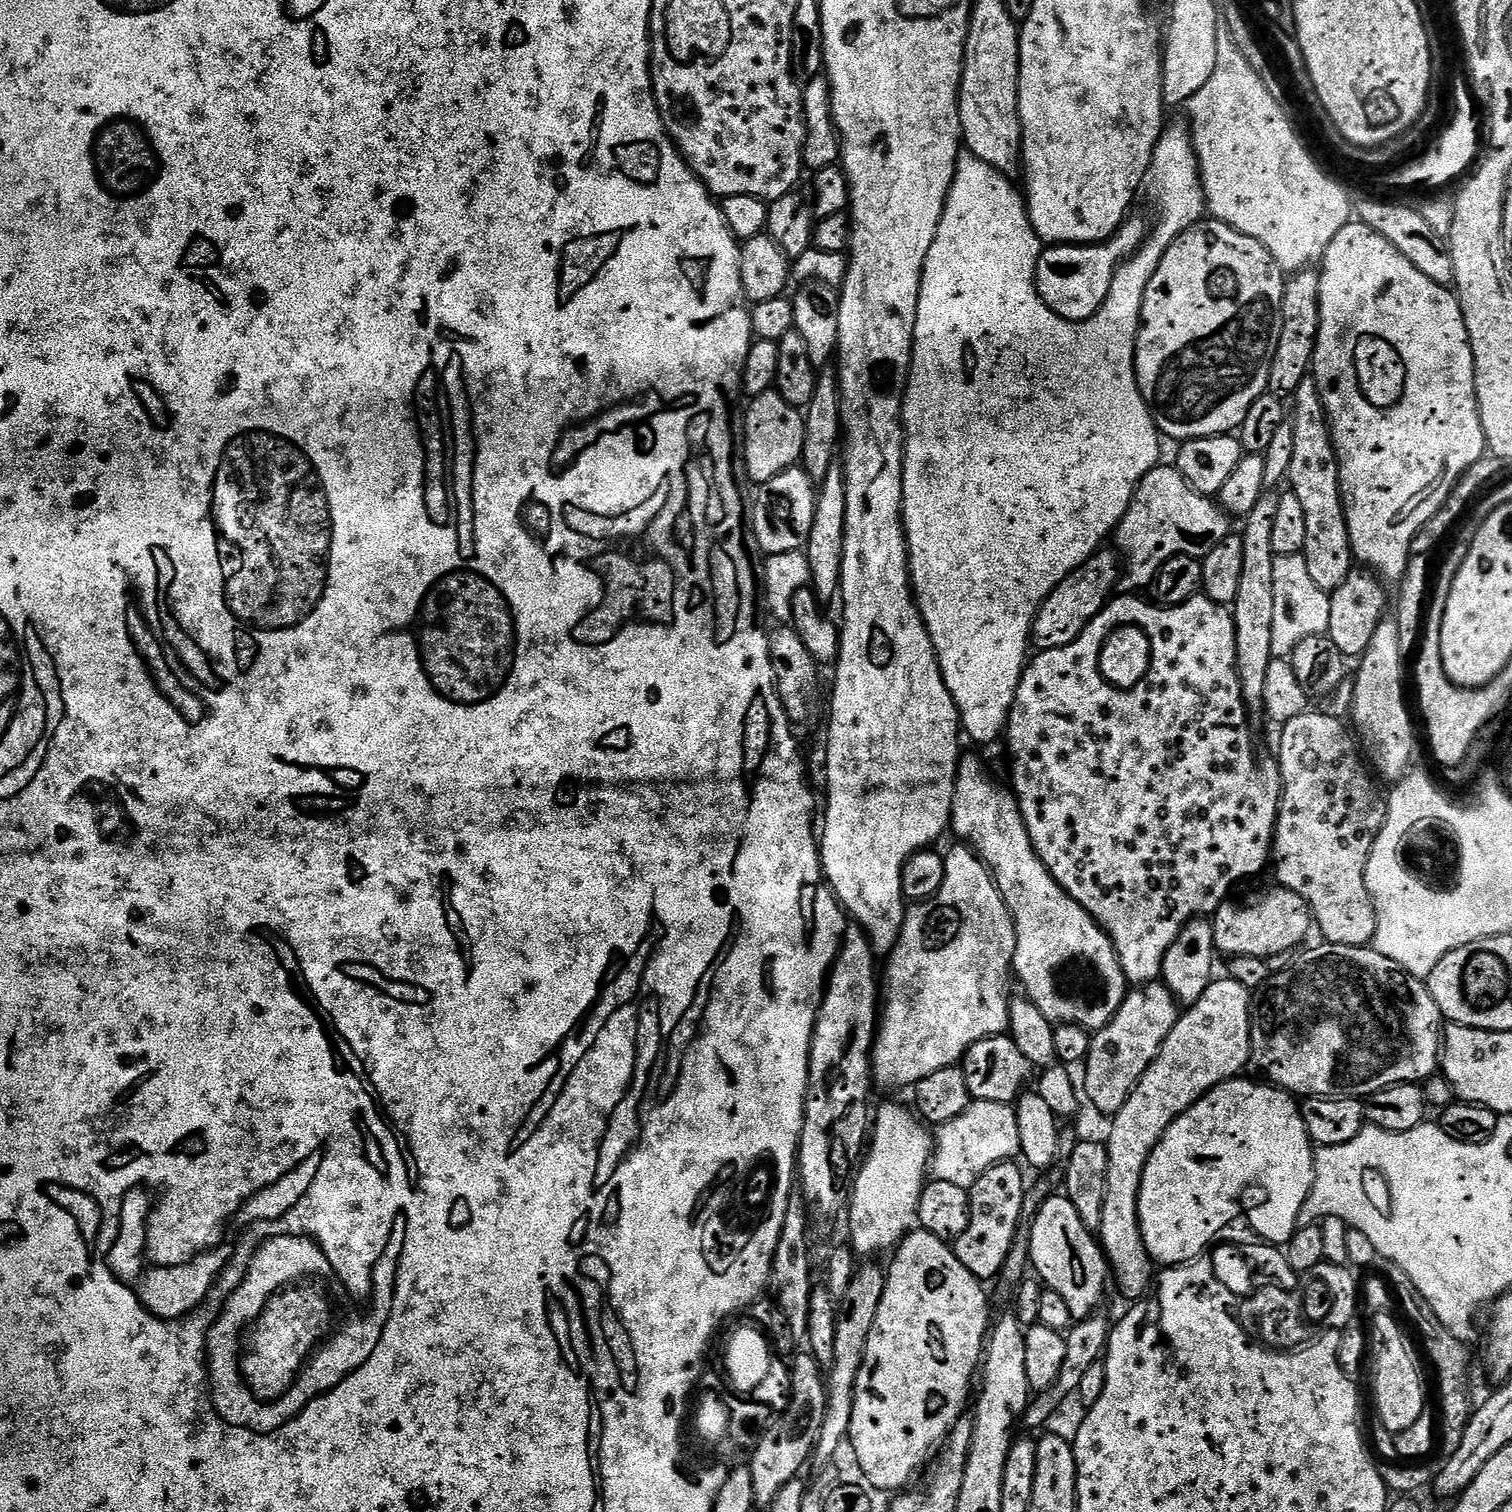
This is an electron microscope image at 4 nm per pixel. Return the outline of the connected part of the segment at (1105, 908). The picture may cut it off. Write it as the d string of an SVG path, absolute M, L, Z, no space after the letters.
M1120 594L1115 598L1109 599L1103 610L1086 626L1086 630L1082 630L1082 634L1078 634L1078 638L1074 638L1074 642L1070 642L1070 646L1058 646L1054 650L1046 650L1045 652L1037 651L1029 659L1020 679L1020 685L1008 715L1008 727L1006 729L1008 752L1012 755L1012 784L1010 783L1010 788L1018 802L1022 818L1026 822L1026 830L1030 834L1030 842L1034 846L1038 858L1042 858L1046 870L1050 870L1050 874L1058 882L1058 886L1062 886L1062 890L1066 894L1070 894L1070 898L1074 898L1074 902L1081 904L1092 915L1093 920L1108 933L1108 937L1112 939L1114 950L1120 955L1122 970L1126 974L1129 985L1132 986L1143 986L1159 981L1166 952L1170 950L1170 946L1174 946L1174 938L1178 938L1178 934L1183 930L1185 924L1193 918L1204 918L1209 914L1215 913L1216 909L1229 899L1228 891L1239 880L1244 880L1247 876L1256 876L1264 867L1269 867L1272 854L1272 839L1276 837L1276 819L1280 813L1280 765L1275 759L1264 760L1261 764L1256 764L1256 748L1252 745L1252 732L1248 729L1250 713L1244 707L1242 686L1238 678L1236 627L1234 626L1231 607L1227 604L1214 602L1209 596L1203 594L1190 598L1181 604L1171 606L1161 606L1156 602L1147 604L1146 601L1139 600L1140 598L1136 594Z

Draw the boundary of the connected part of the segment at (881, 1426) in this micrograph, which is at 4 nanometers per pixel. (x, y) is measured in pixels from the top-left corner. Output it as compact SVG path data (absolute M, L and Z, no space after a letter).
M909 1231L891 1256L892 1265L886 1268L878 1318L874 1318L870 1338L866 1338L866 1354L862 1358L862 1368L858 1370L848 1440L861 1474L874 1487L900 1490L916 1471L919 1473L929 1463L930 1457L948 1439L956 1421L965 1413L968 1391L971 1388L973 1391L974 1377L982 1364L990 1316L988 1320L985 1285L970 1274L970 1270L958 1262L955 1251L945 1241L934 1238L934 1234Z

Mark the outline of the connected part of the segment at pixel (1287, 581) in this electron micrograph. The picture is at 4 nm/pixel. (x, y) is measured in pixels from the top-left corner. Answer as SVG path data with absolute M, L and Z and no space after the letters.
M1303 555L1277 556L1274 562L1274 626L1270 634L1273 657L1291 657L1298 642L1325 635L1330 626L1331 601L1331 595L1318 590L1316 583L1311 580Z

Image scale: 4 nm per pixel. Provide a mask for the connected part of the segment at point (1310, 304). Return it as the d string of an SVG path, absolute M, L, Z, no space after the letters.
M1305 270L1287 277L1282 298L1282 334L1278 334L1278 350L1274 350L1274 362L1270 362L1268 392L1279 400L1287 401L1296 395L1298 386L1309 379L1312 359L1320 325L1320 274Z

